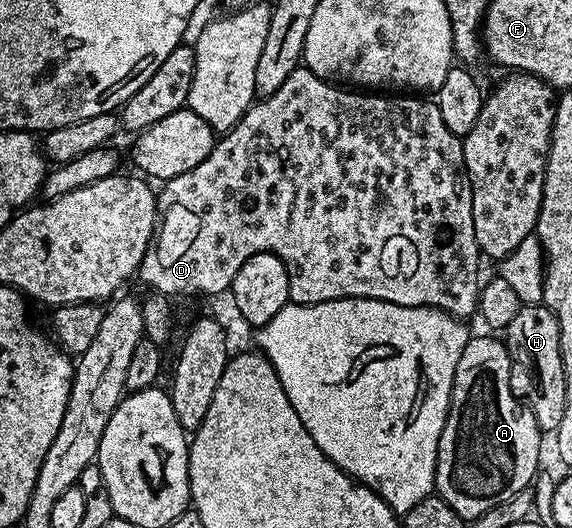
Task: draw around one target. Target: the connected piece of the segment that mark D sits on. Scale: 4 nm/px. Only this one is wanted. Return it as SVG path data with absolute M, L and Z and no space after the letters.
M305 66L296 67L293 73L289 73L289 81L285 81L285 85L281 85L281 89L277 89L277 93L273 93L268 99L259 99L252 103L251 108L241 116L236 127L232 127L216 142L213 153L209 153L209 157L205 157L205 161L201 161L201 165L197 165L197 169L189 169L189 173L181 173L181 177L173 177L166 180L162 184L163 188L157 191L157 234L153 239L153 250L149 251L137 272L137 279L147 286L152 292L166 295L168 297L176 297L175 295L219 295L230 292L233 277L237 277L237 269L241 269L241 265L245 265L245 261L249 261L249 257L253 257L257 253L269 253L276 255L285 265L287 276L289 277L289 300L292 303L324 303L325 301L333 301L334 299L376 299L377 301L385 301L393 305L401 305L402 307L435 307L439 311L443 311L446 315L454 315L456 319L463 321L468 317L474 316L479 306L479 289L481 286L481 278L479 279L479 259L481 260L481 252L477 245L477 237L473 233L473 201L471 200L471 186L467 180L467 170L463 168L463 141L460 136L449 133L449 129L445 125L444 119L441 118L441 109L437 109L437 105L427 97L395 97L399 99L386 99L383 93L356 93L351 89L344 89L339 85L332 85L328 80L317 77L312 71Z

